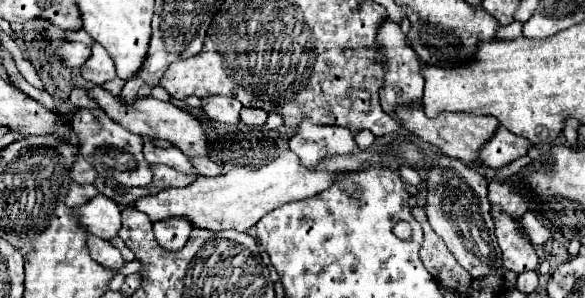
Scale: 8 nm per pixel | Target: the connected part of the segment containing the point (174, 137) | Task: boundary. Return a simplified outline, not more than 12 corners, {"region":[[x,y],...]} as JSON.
{"region":[[102,86],[90,98],[126,130],[208,156],[202,124],[172,102],[122,104]]}

